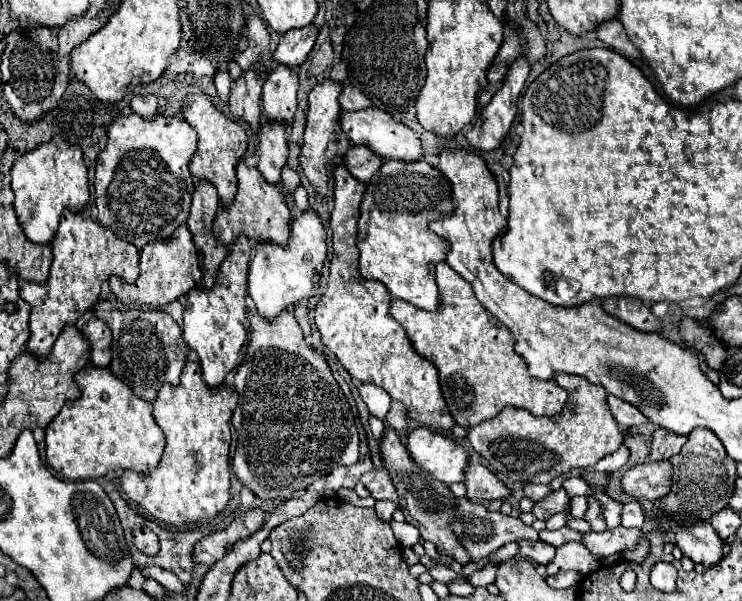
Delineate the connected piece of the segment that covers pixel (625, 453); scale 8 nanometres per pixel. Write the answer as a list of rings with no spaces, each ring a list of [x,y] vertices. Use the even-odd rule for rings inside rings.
[[[621,446],[617,452],[605,456],[603,460],[599,460],[597,472],[617,472],[627,460],[629,460],[629,448]]]

